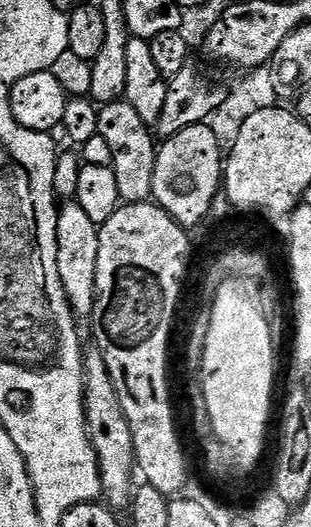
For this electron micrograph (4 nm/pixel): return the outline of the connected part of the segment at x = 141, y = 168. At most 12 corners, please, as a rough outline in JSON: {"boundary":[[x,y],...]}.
{"boundary":[[123,98],[103,105],[106,138],[124,204],[153,199],[158,144]]}

